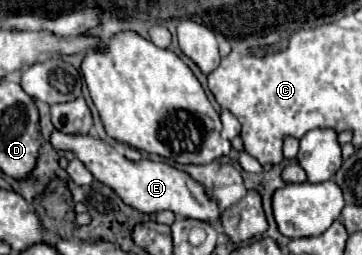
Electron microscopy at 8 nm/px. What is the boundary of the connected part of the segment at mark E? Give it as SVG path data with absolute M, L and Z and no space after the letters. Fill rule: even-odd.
M54 129L48 141L56 151L72 151L76 159L80 159L88 167L88 171L94 175L96 181L112 187L126 205L142 213L170 209L176 213L176 217L190 217L190 219L202 219L202 221L212 221L220 215L218 203L204 193L204 187L196 183L188 173L178 171L168 163L156 163L150 159L130 161L106 141L94 139L90 135L64 135L62 131Z

